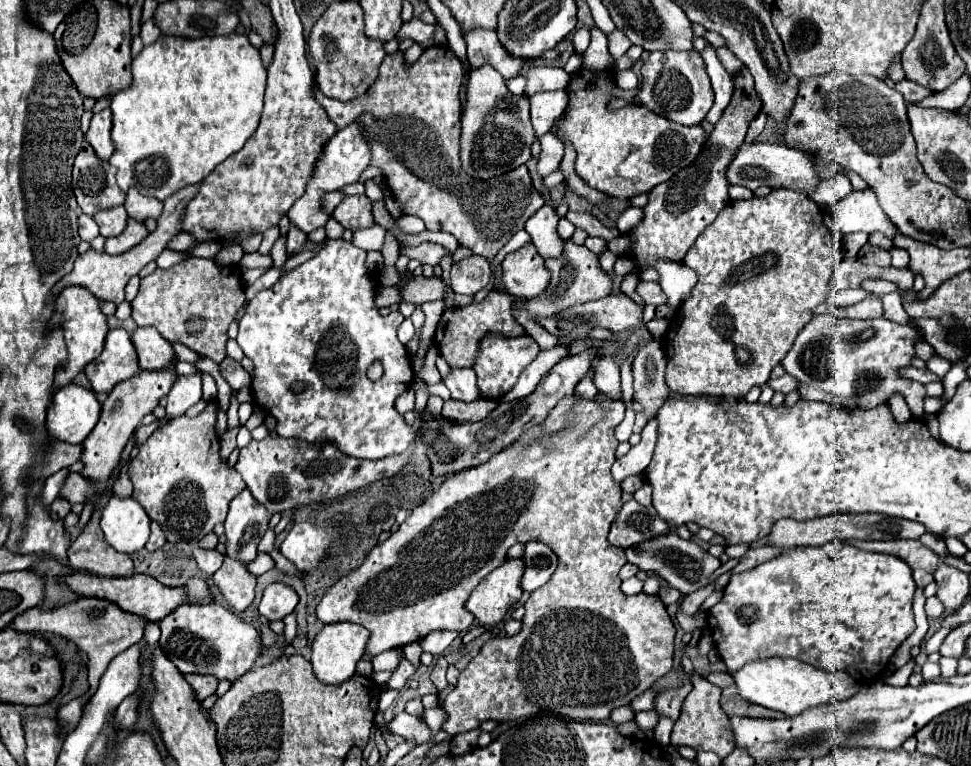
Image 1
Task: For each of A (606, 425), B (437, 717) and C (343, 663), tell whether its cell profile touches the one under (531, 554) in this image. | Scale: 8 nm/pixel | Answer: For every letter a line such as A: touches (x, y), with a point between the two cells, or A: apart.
A: touches (557, 561)
B: apart
C: apart

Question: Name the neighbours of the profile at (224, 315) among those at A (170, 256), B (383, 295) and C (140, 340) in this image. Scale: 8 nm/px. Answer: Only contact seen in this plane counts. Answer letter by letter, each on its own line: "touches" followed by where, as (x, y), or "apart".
A: touches (174, 264)
B: apart
C: touches (157, 332)

